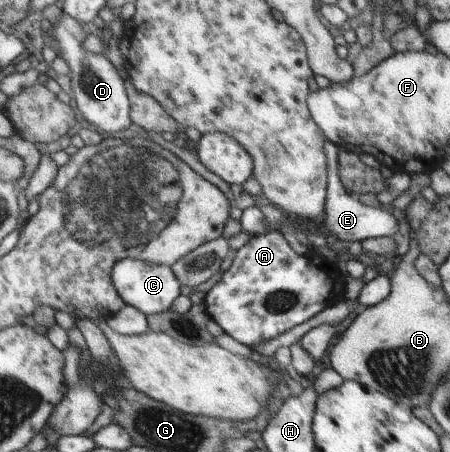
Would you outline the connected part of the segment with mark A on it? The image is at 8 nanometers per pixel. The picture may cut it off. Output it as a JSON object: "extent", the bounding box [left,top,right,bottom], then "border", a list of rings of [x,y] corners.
{"extent":[204,230,346,346],"border":[[[278,230],[251,237],[249,242],[233,254],[231,268],[224,272],[221,280],[206,293],[204,304],[207,314],[223,331],[237,342],[251,346],[267,342],[291,328],[310,320],[327,306],[343,300],[346,280],[326,252],[299,256],[290,246],[290,239]]]}

